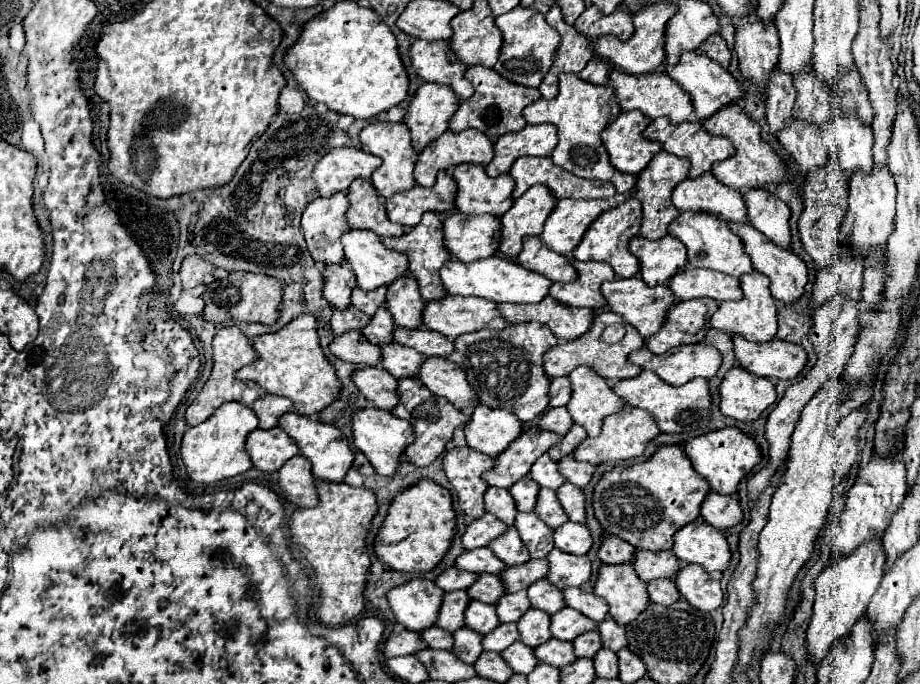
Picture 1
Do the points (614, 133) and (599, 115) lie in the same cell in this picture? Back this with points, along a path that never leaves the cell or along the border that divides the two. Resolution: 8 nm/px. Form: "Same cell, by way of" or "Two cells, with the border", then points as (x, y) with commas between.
Two cells, with the border (623, 112), (605, 128), (605, 131), (602, 133), (603, 144), (609, 153), (611, 164), (619, 172), (632, 174), (637, 177)

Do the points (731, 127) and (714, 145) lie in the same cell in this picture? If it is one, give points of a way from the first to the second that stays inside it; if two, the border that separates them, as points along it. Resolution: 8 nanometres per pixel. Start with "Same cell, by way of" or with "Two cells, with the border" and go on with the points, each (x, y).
Two cells, with the border (702, 123), (711, 134), (729, 138), (735, 147), (735, 155), (722, 162), (717, 162), (711, 171)

